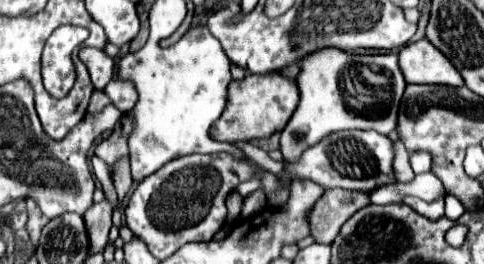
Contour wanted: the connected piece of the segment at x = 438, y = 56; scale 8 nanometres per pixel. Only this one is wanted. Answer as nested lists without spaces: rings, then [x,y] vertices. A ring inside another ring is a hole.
[[[411,42],[399,52],[399,68],[407,84],[447,84],[463,86],[463,78],[453,64],[429,42]]]

